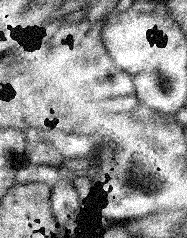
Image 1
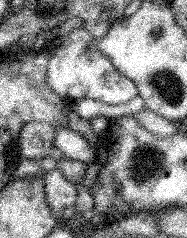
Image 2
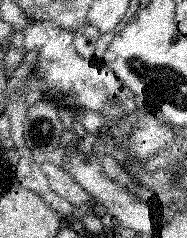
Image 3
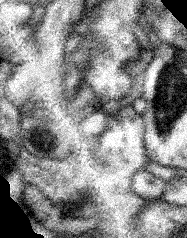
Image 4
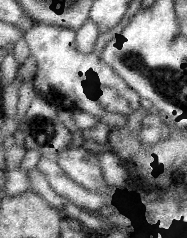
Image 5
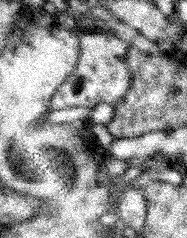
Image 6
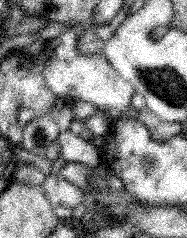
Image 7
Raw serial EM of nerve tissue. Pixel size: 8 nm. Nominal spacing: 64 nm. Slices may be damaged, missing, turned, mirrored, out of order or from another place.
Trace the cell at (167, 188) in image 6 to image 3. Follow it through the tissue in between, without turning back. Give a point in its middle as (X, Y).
(25, 229)

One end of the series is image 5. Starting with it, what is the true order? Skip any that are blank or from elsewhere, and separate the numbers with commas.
5, 3, 4, 7, 2, 1, 6

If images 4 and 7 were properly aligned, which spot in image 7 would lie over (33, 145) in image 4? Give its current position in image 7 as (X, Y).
(31, 138)

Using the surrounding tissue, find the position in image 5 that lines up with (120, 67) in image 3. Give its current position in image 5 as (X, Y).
(120, 67)

